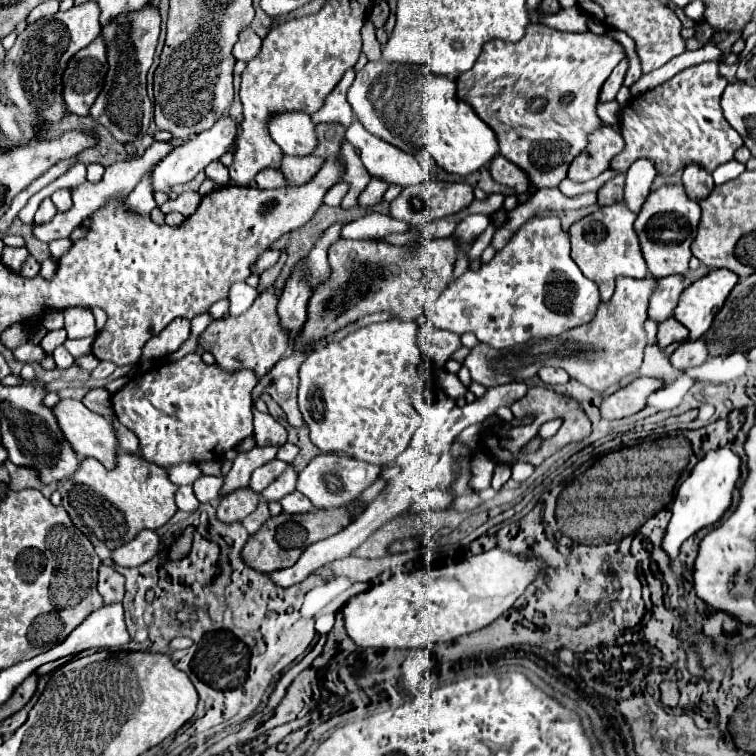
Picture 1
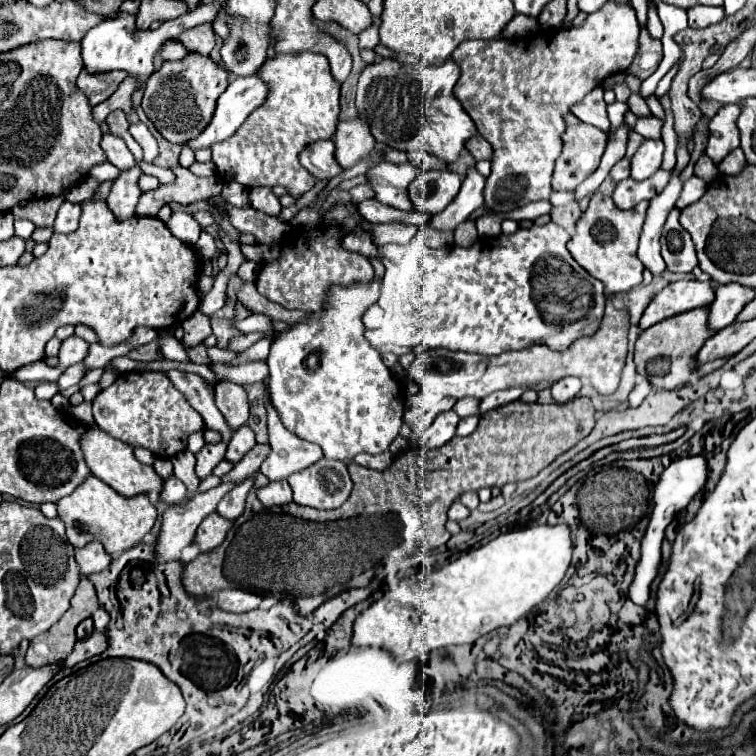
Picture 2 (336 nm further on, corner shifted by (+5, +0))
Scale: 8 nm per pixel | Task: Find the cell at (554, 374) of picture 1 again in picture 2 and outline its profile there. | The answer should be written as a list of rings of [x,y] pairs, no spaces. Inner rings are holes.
[[[563,377],[551,385],[551,395],[557,403],[567,403],[579,395],[581,381],[577,377]]]

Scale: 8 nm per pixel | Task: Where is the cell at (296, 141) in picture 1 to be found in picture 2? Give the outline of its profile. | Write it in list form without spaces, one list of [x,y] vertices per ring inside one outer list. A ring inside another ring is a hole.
[[[331,139],[313,141],[299,153],[299,161],[315,179],[333,179],[343,171],[335,163],[333,151],[335,151],[335,147],[333,147]]]

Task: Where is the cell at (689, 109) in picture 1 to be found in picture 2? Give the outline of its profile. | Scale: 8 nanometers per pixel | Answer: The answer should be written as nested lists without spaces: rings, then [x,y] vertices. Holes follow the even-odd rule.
[[[655,115],[639,117],[635,123],[635,131],[645,139],[661,139],[661,129],[663,129],[663,121]]]

